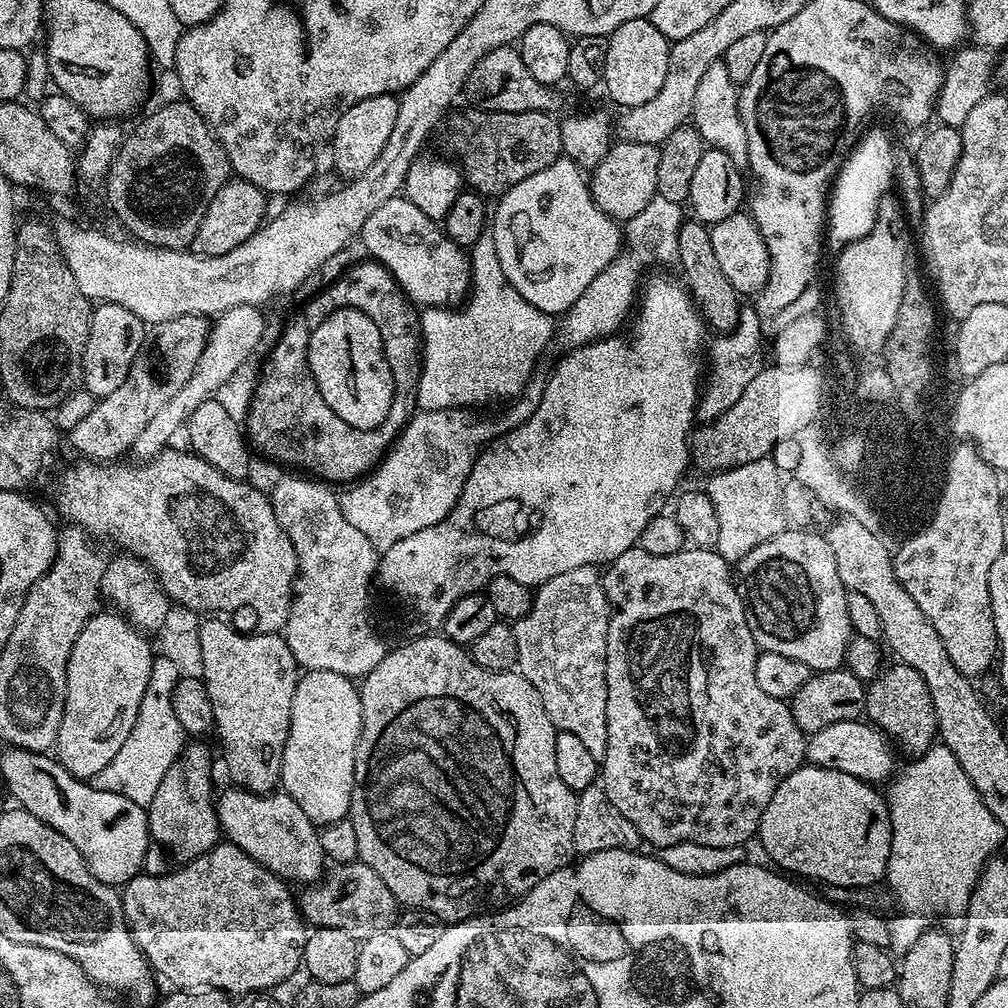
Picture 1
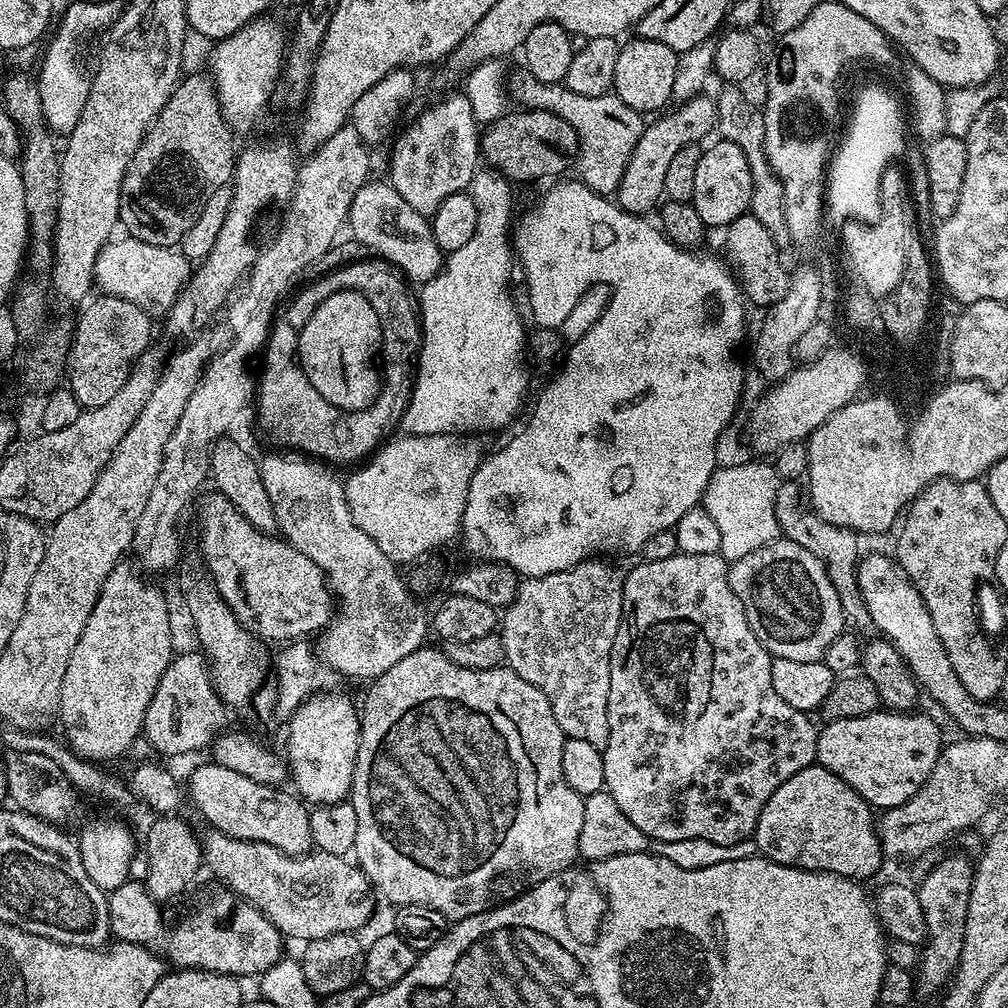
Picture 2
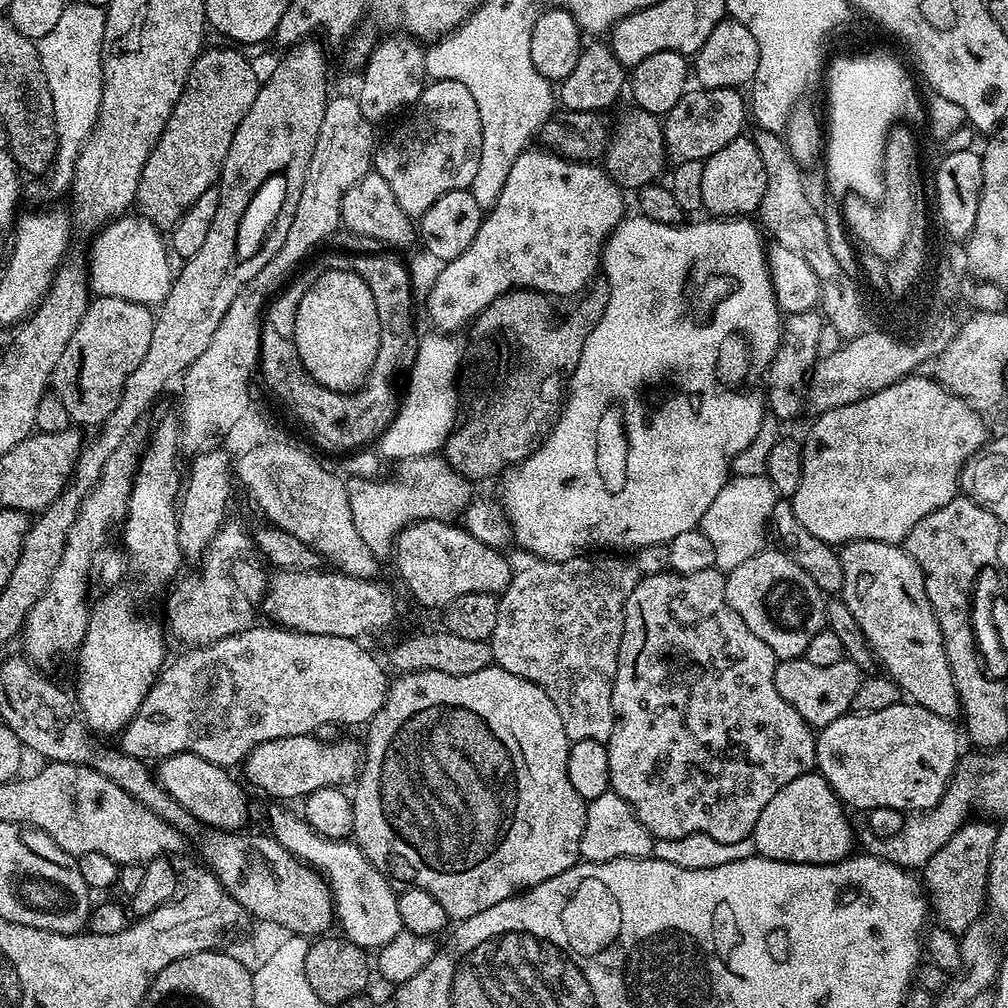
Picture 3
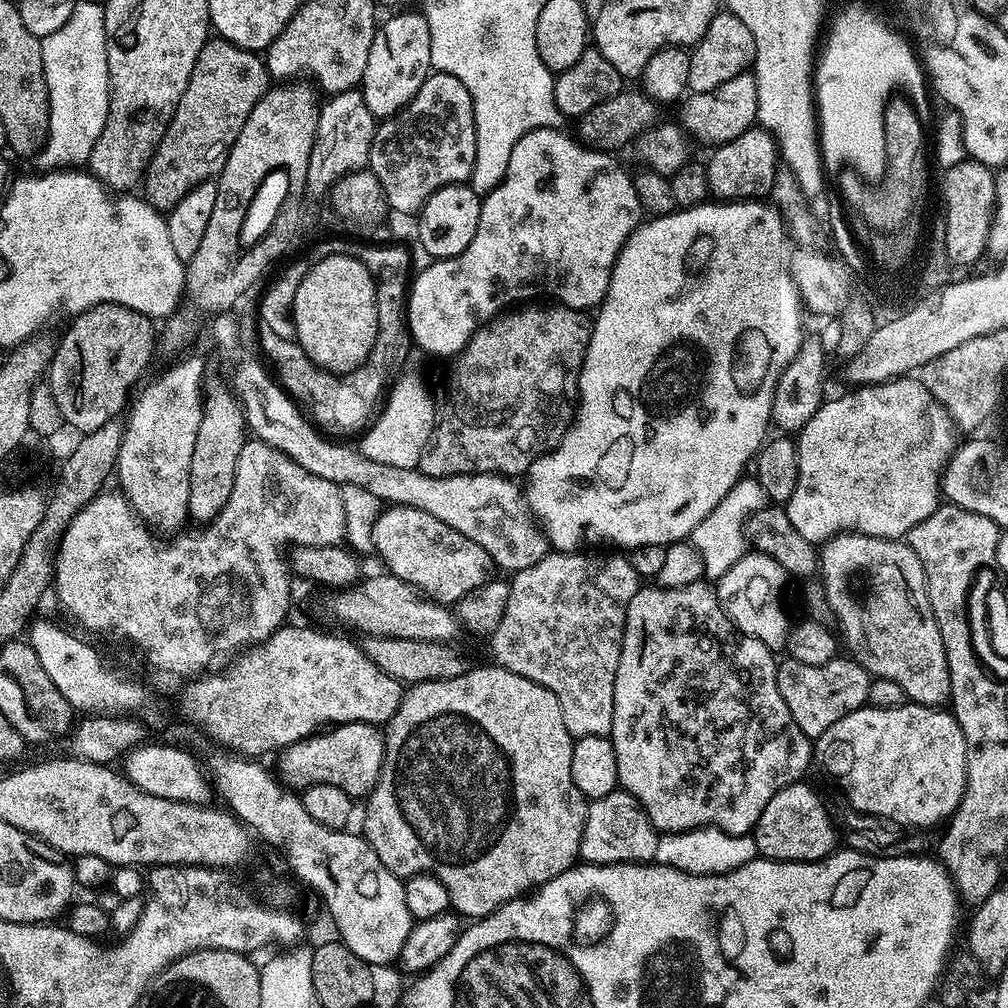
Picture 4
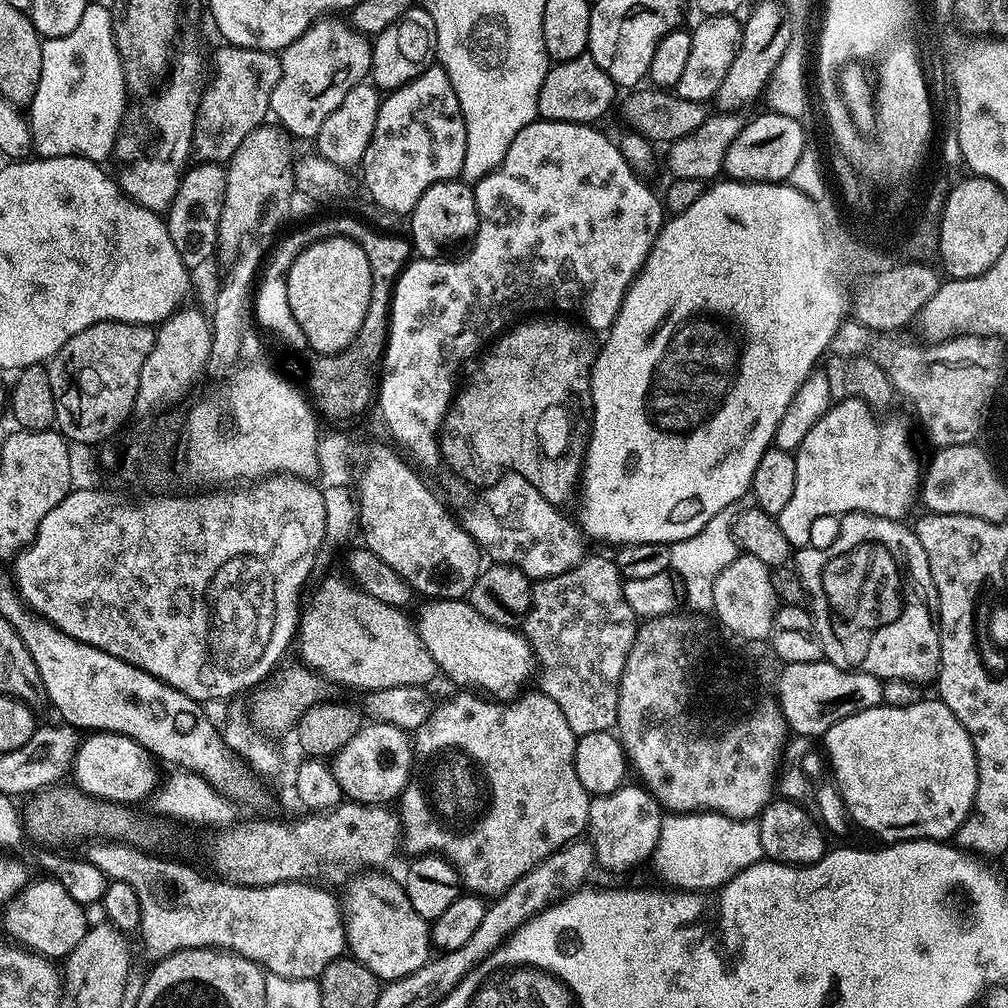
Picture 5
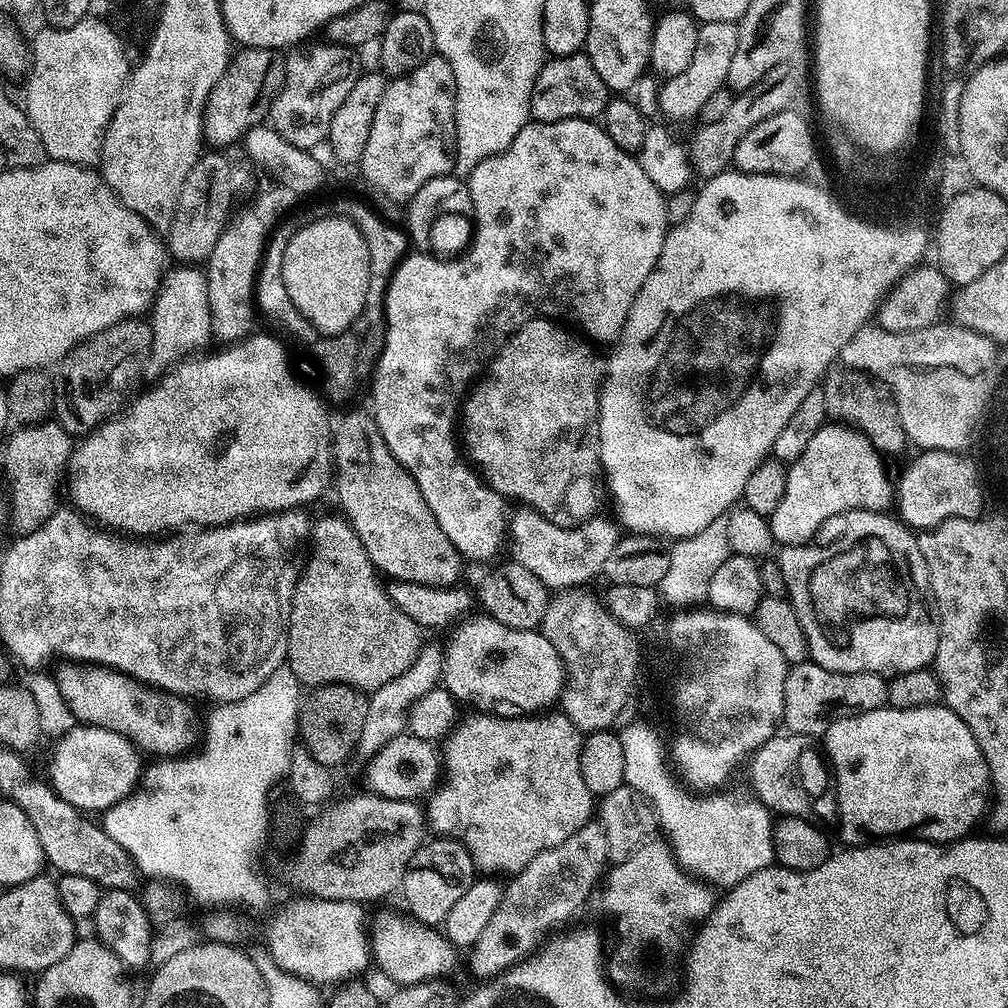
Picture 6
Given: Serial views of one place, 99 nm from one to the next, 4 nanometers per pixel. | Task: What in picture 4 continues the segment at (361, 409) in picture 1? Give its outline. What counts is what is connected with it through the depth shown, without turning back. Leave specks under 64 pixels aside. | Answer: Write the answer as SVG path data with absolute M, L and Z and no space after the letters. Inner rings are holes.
M327 256L321 260L315 261L309 272L302 278L302 282L298 282L298 290L294 294L294 302L292 303L292 325L296 328L296 343L302 346L302 350L312 359L320 368L325 368L328 372L343 374L353 372L359 364L364 364L366 358L370 354L370 350L376 341L378 334L378 310L376 309L376 283L372 280L370 270L366 270L366 266L362 262L358 262L358 258L353 256Z

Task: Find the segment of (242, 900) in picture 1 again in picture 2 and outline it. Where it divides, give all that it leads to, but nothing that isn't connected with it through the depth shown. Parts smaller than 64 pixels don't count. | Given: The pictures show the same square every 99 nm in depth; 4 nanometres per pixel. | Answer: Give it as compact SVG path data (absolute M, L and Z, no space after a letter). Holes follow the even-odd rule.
M130 878L122 886L107 893L111 935L126 944L143 945L149 943L148 936L161 935L159 955L177 969L201 968L203 972L217 972L237 978L259 977L282 959L280 930L254 905L238 902L236 893L229 890L220 891L222 892L209 904L202 905L197 912L192 912L185 920L178 921L169 932L164 932L161 905L149 894L141 881Z

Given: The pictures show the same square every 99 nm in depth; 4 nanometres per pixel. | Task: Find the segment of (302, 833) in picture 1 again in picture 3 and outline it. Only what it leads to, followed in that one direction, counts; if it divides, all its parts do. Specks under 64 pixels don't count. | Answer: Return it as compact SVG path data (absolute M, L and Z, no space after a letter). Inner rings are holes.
M189 752L168 756L158 764L160 785L201 824L226 832L243 829L243 824L248 820L245 785L239 779L236 781L232 774L229 769L219 768L214 762L206 762L206 758L198 758Z

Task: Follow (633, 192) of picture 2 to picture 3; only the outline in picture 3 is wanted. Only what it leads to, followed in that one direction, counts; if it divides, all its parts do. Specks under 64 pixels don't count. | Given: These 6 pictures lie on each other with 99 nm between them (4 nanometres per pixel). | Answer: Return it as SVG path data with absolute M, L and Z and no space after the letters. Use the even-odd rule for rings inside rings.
M700 88L685 91L683 98L663 117L666 156L673 165L687 160L707 160L718 154L726 142L734 142L745 131L746 100L734 88Z

